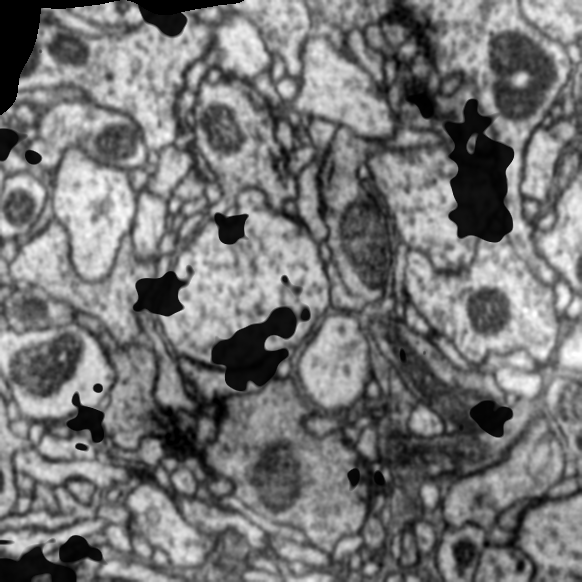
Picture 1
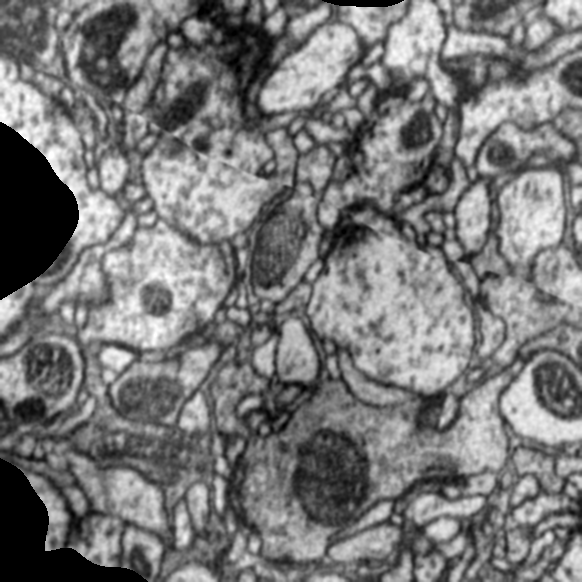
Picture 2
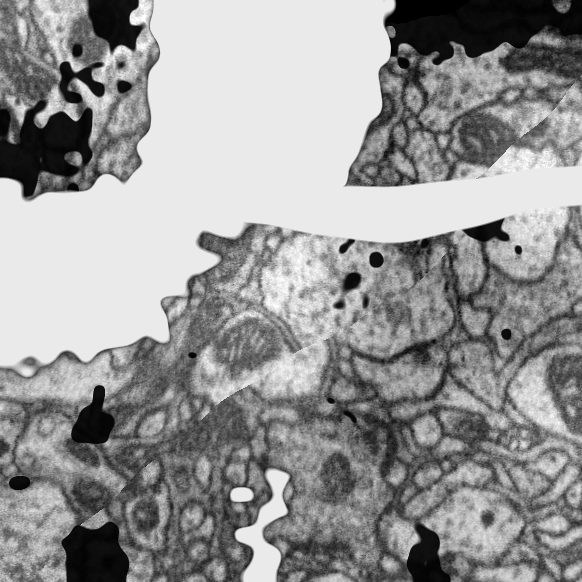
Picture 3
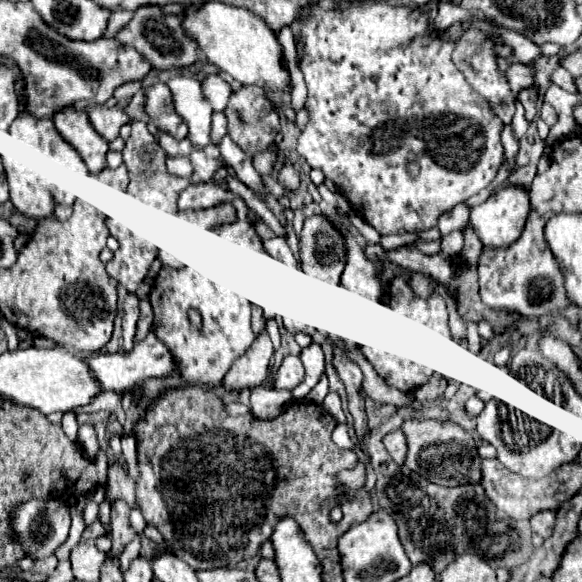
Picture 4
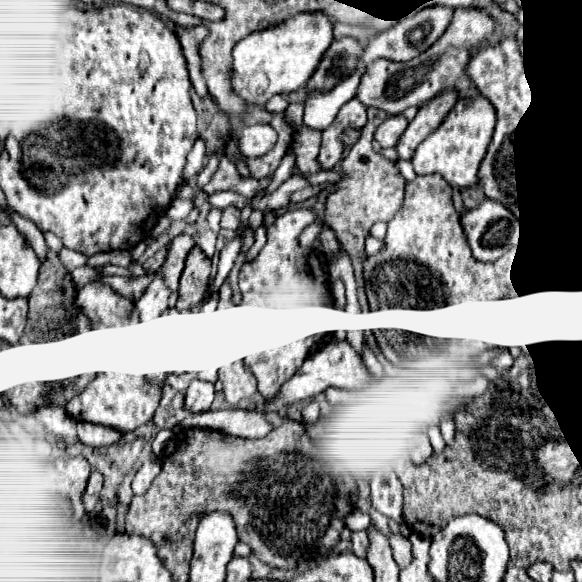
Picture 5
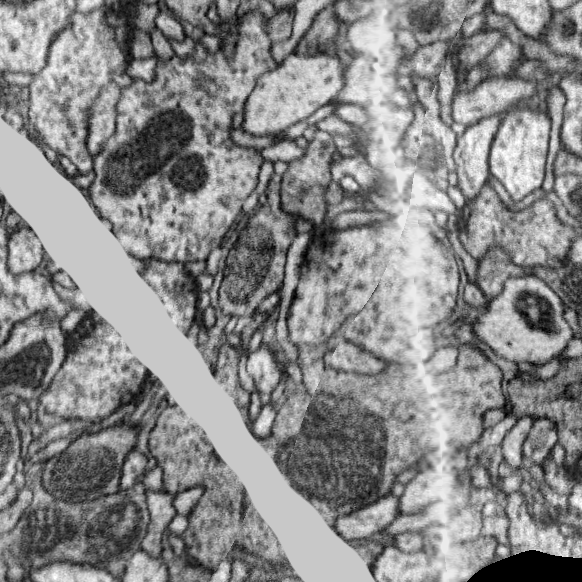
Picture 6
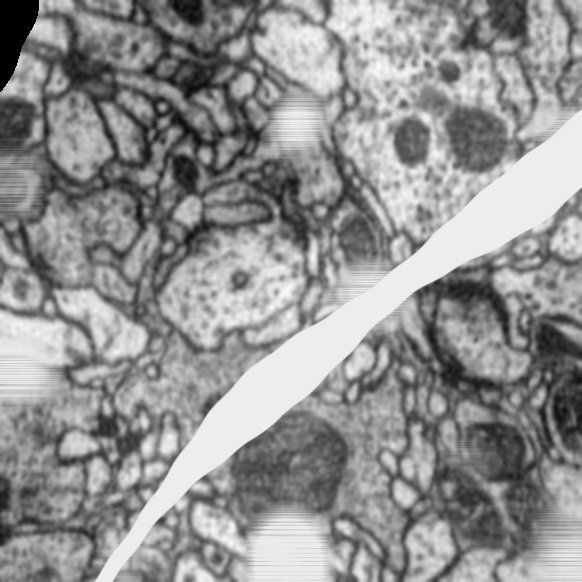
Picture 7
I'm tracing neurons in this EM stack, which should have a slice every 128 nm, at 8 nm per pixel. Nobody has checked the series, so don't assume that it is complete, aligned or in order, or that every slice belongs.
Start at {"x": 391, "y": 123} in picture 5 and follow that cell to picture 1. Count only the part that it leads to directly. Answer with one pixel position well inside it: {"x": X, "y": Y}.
{"x": 109, "y": 138}

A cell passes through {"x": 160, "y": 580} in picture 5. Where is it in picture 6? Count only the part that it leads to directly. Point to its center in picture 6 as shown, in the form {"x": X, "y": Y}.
{"x": 145, "y": 577}

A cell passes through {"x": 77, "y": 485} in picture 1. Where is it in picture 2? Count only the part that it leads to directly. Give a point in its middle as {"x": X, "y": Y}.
{"x": 519, "y": 540}

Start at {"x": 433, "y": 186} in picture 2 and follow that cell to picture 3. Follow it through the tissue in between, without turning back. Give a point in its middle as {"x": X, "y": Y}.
{"x": 433, "y": 171}

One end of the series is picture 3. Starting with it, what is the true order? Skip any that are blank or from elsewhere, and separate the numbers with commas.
3, 1, 2, 6, 7, 4, 5

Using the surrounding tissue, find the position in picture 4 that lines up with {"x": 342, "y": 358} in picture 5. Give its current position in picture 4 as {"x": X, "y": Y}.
{"x": 156, "y": 350}

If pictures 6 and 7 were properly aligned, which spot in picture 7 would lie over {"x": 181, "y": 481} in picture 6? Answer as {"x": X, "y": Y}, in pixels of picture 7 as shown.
{"x": 399, "y": 449}

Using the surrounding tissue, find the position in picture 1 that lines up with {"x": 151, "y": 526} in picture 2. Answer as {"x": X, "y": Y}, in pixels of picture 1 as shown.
{"x": 455, "y": 544}

